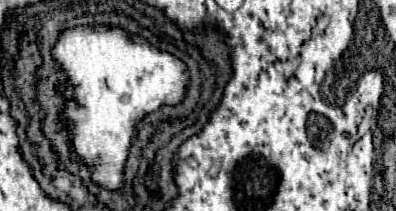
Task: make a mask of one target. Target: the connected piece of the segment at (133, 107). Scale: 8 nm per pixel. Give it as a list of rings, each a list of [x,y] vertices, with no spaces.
[[[109,27],[67,29],[61,33],[53,57],[63,65],[71,81],[65,97],[69,97],[67,117],[75,123],[73,149],[87,163],[95,163],[95,183],[121,189],[121,169],[137,119],[143,119],[163,103],[175,105],[183,99],[187,85],[185,65],[171,53],[153,49],[145,39],[129,37],[125,31]]]

